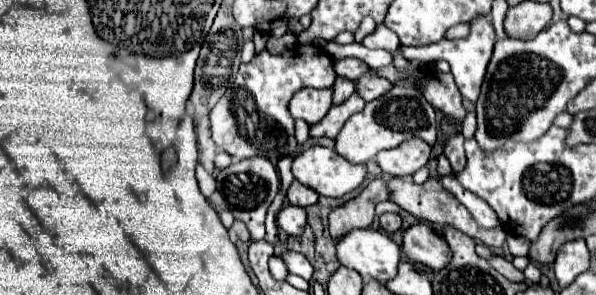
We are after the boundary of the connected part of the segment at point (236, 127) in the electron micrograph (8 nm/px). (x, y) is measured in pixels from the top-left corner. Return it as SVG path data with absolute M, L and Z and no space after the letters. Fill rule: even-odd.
M297 44L281 56L273 56L269 52L257 54L249 64L239 66L231 88L227 88L221 100L213 106L213 142L235 160L265 156L277 162L283 156L295 156L295 130L291 114L289 110L285 110L291 96L307 86L331 88L335 78L337 76L333 72L333 58L311 44L307 44L307 48L303 44Z

